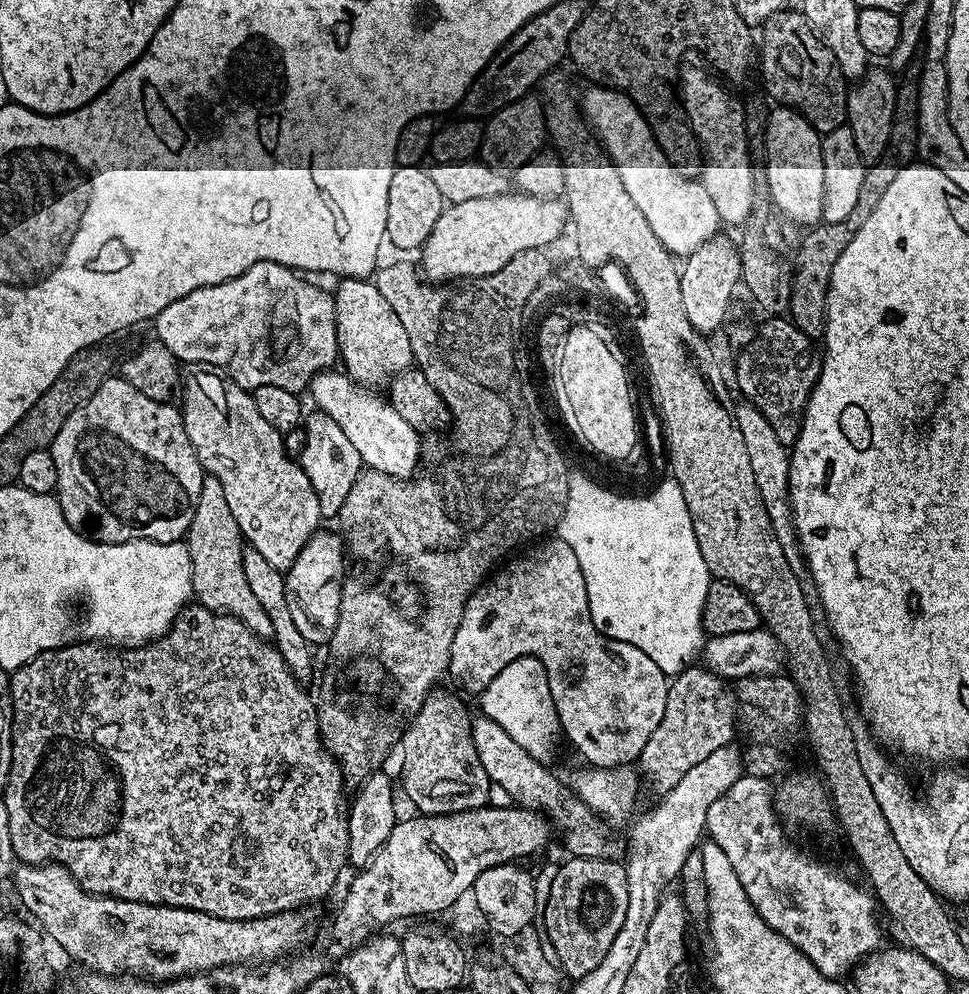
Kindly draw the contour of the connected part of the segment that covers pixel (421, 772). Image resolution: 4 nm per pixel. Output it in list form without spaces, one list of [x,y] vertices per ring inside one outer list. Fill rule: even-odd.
[[[440,691],[429,693],[398,745],[399,751],[404,751],[404,769],[400,772],[404,792],[416,807],[413,809],[425,816],[449,816],[485,807],[488,791],[494,788],[474,746],[470,713],[454,693]]]

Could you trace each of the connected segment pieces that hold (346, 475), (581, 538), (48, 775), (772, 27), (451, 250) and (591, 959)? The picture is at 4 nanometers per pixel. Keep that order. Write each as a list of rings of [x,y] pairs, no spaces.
[[[313,411],[313,416],[307,417],[303,425],[306,434],[306,446],[298,457],[298,463],[304,469],[306,478],[310,478],[310,486],[314,486],[314,494],[318,494],[318,506],[321,517],[339,517],[342,502],[346,502],[346,494],[350,494],[350,486],[354,486],[362,465],[358,450],[350,443],[350,438],[342,431],[342,426],[334,422],[325,412]]]
[[[576,476],[576,480],[568,480],[566,510],[560,519],[558,536],[574,550],[578,566],[582,566],[590,618],[597,630],[618,642],[638,646],[670,678],[675,678],[697,659],[706,641],[702,610],[714,577],[708,571],[706,558],[702,558],[702,550],[698,550],[694,522],[676,480],[664,480],[664,488],[652,500],[637,497],[627,500],[625,496],[608,496],[608,492],[600,492],[598,482],[588,484],[588,480]]]
[[[205,475],[202,482],[202,494],[198,494],[198,506],[194,510],[194,518],[188,527],[188,535],[185,544],[190,550],[191,560],[191,586],[192,593],[197,602],[189,603],[176,616],[176,621],[171,624],[163,636],[150,644],[142,644],[138,648],[124,648],[121,650],[116,646],[105,646],[100,642],[69,642],[63,648],[46,650],[38,654],[30,662],[26,662],[21,668],[17,668],[10,676],[10,687],[12,690],[12,765],[8,775],[8,785],[2,790],[2,802],[6,806],[6,814],[10,814],[10,842],[16,855],[16,860],[20,864],[61,864],[70,872],[73,878],[80,883],[82,888],[91,892],[94,896],[113,896],[119,900],[133,900],[143,904],[169,904],[175,908],[185,908],[186,910],[198,910],[206,914],[214,914],[218,918],[227,920],[253,920],[263,916],[273,916],[279,912],[290,912],[299,909],[300,904],[312,904],[315,900],[320,900],[336,884],[336,879],[340,876],[340,871],[348,864],[348,813],[346,811],[346,800],[344,804],[344,790],[346,783],[341,775],[340,765],[337,764],[335,757],[324,748],[319,734],[319,718],[316,713],[317,701],[304,693],[305,685],[290,674],[282,654],[271,643],[263,644],[256,635],[271,639],[273,627],[270,618],[266,615],[266,610],[259,605],[258,598],[255,597],[250,584],[246,579],[246,572],[242,567],[244,557],[244,539],[240,532],[240,527],[234,520],[234,513],[230,511],[230,506],[226,503],[226,494],[222,491],[222,482],[218,478]]]
[[[788,11],[774,13],[758,32],[758,64],[760,60],[764,88],[776,99],[777,105],[795,108],[821,134],[845,127],[850,91],[846,78],[837,69],[834,54],[821,42],[803,11]]]
[[[523,194],[512,195],[474,198],[467,202],[448,204],[438,218],[430,238],[423,246],[422,255],[424,257],[418,260],[423,275],[432,282],[451,282],[466,280],[469,276],[492,275],[495,271],[502,270],[522,250],[547,249],[548,244],[554,243],[563,234],[564,227],[569,227],[570,215],[567,203],[563,199],[543,200]]]
[[[575,857],[566,860],[548,888],[548,901],[545,904],[543,901],[542,928],[563,975],[579,978],[602,962],[618,930],[622,929],[627,910],[627,874],[619,859]]]

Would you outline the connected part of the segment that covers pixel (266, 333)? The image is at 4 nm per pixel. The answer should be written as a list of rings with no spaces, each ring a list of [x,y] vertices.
[[[258,262],[254,266],[250,266],[250,270],[246,270],[238,278],[230,278],[221,284],[199,288],[182,298],[178,298],[178,302],[170,302],[170,306],[166,306],[166,310],[162,310],[156,315],[154,321],[154,327],[156,327],[156,332],[154,332],[155,339],[164,344],[166,350],[170,350],[170,354],[174,354],[177,360],[184,364],[208,364],[211,368],[219,368],[235,384],[243,388],[254,390],[258,386],[282,386],[282,390],[290,390],[297,394],[303,393],[303,388],[305,391],[318,373],[331,369],[335,365],[332,363],[337,363],[340,355],[338,334],[336,333],[336,302],[333,293],[331,291],[323,292],[318,285],[311,284],[308,280],[311,279],[301,278],[293,269],[281,264]]]

